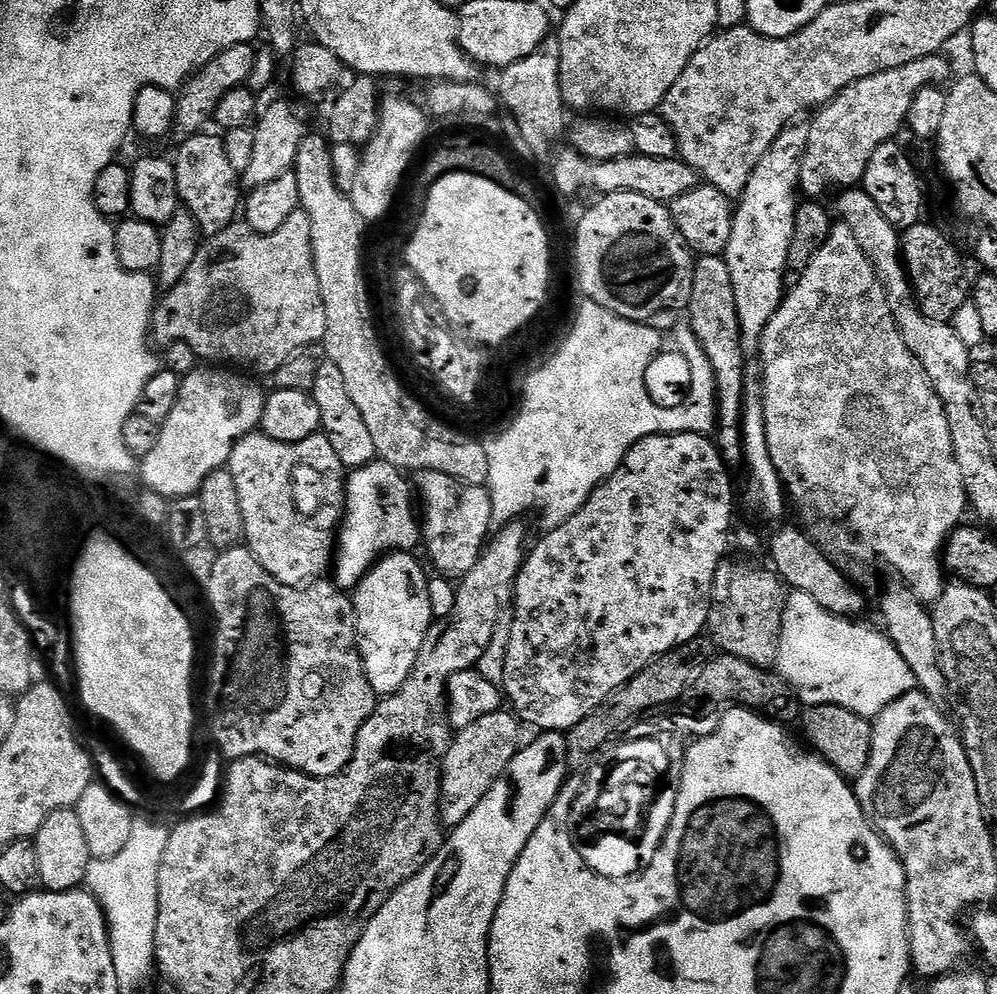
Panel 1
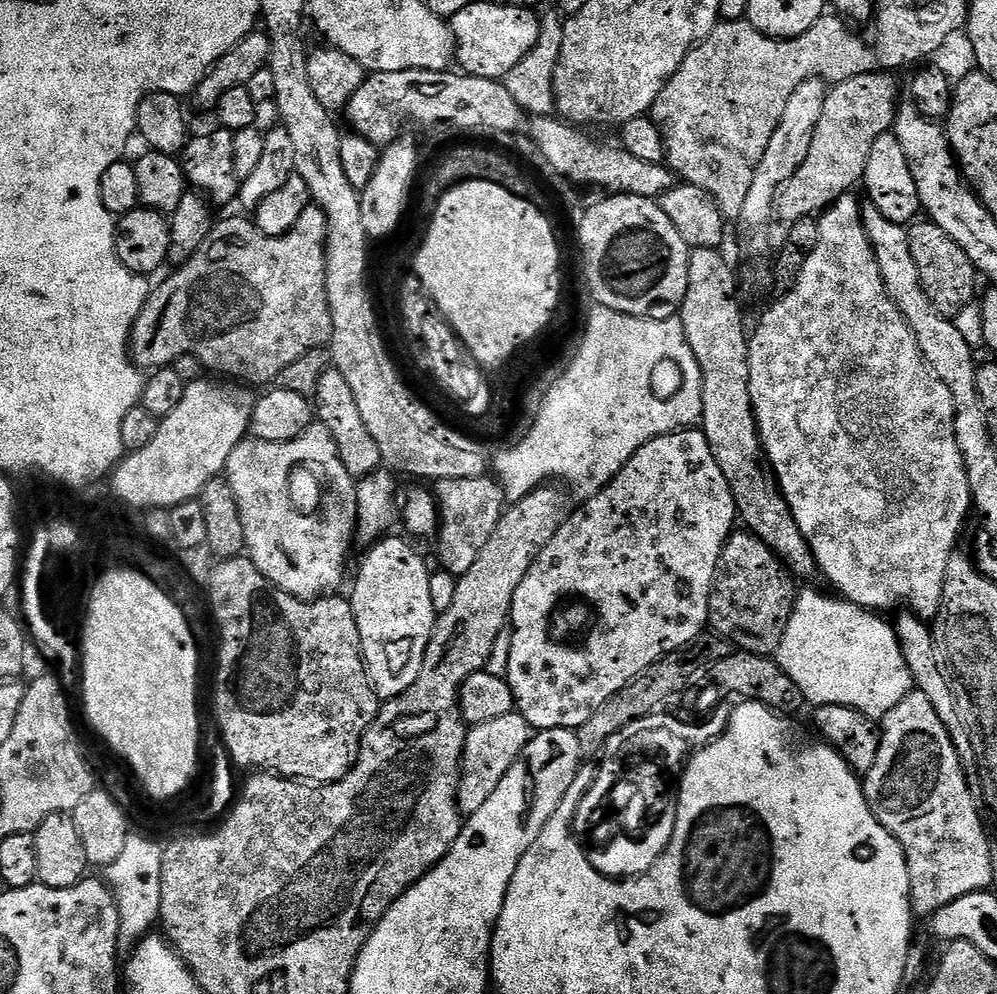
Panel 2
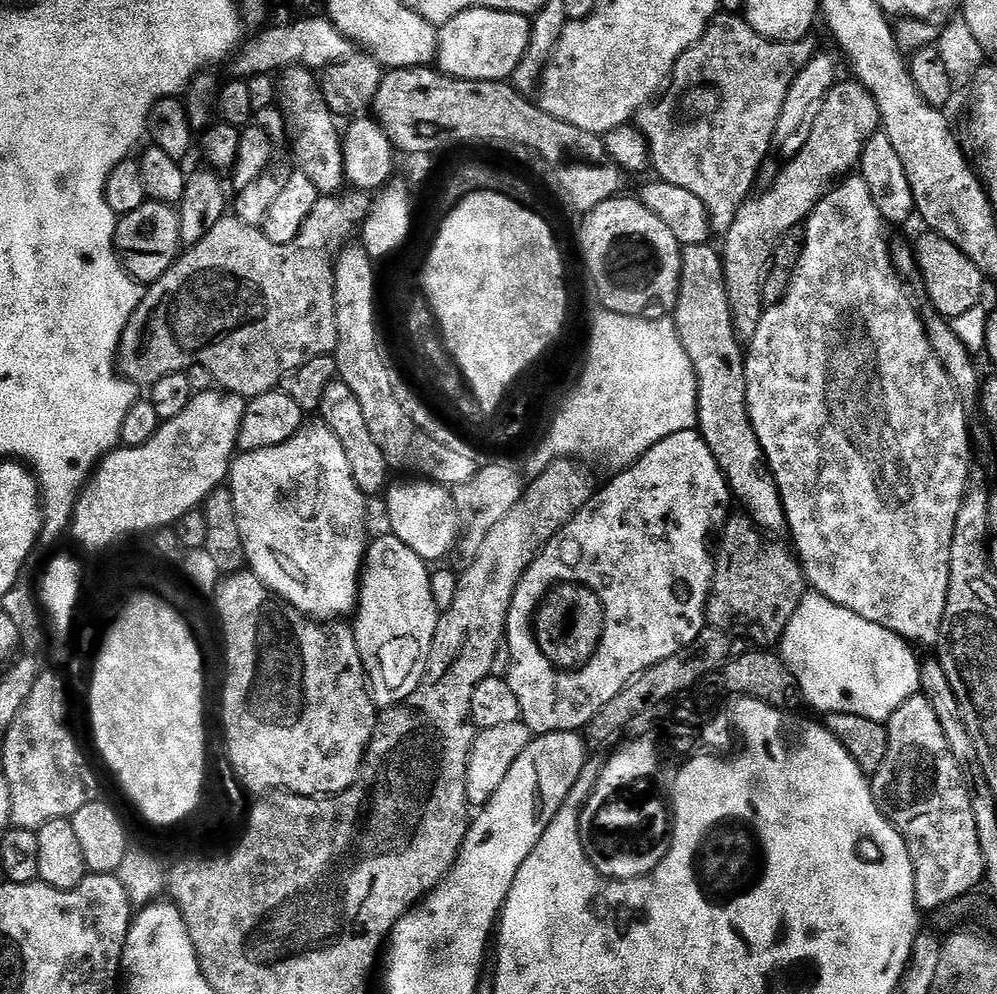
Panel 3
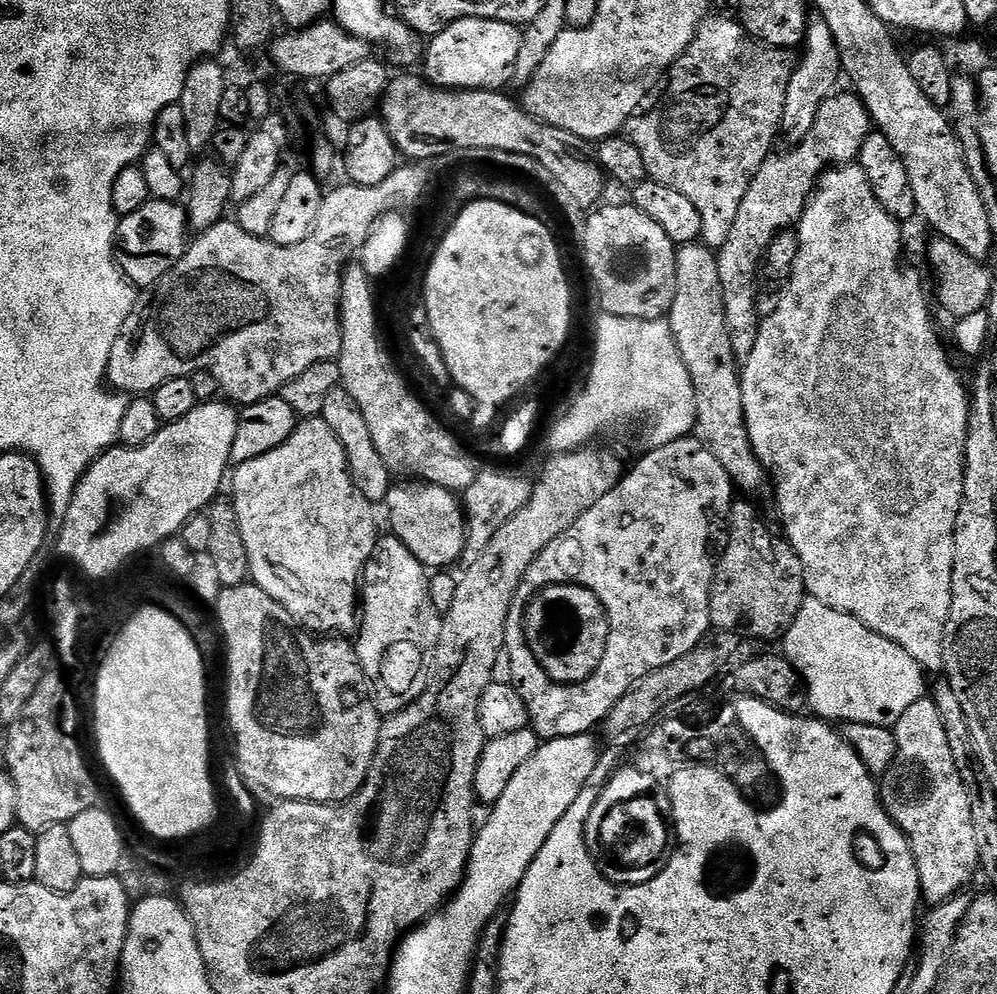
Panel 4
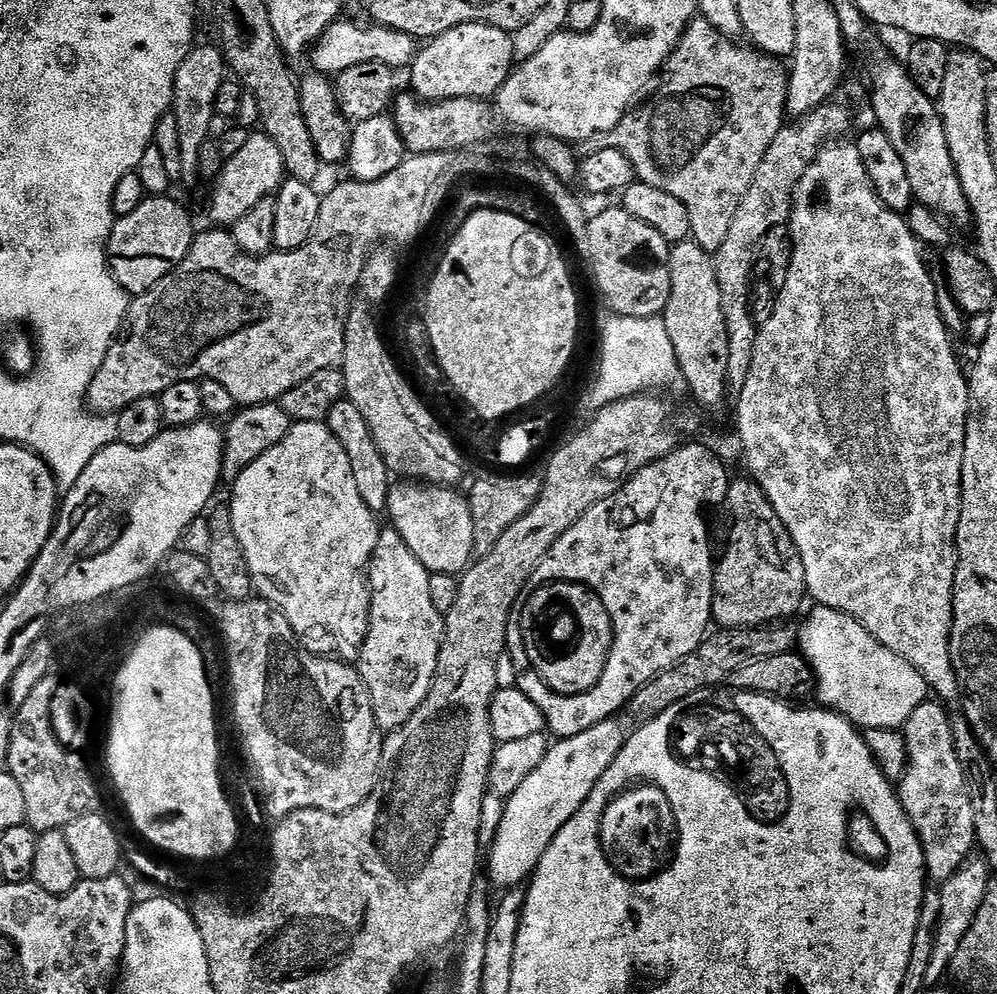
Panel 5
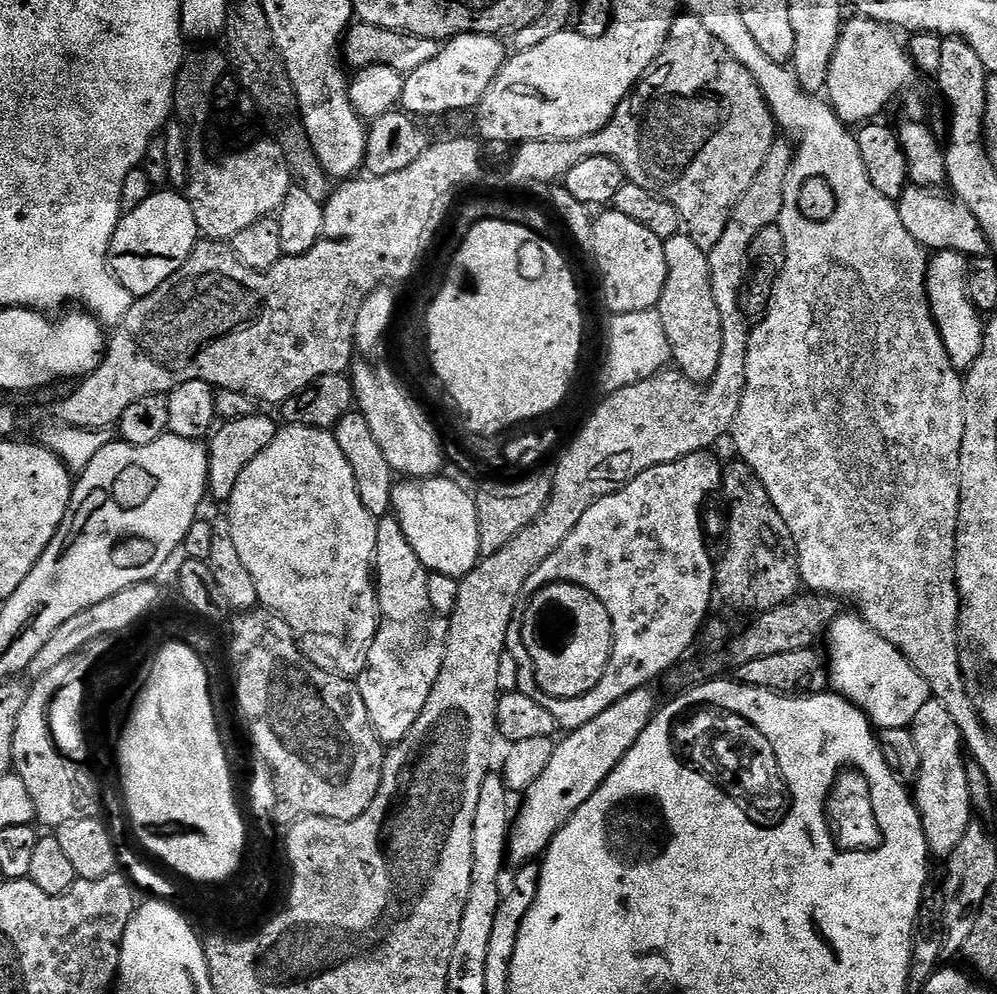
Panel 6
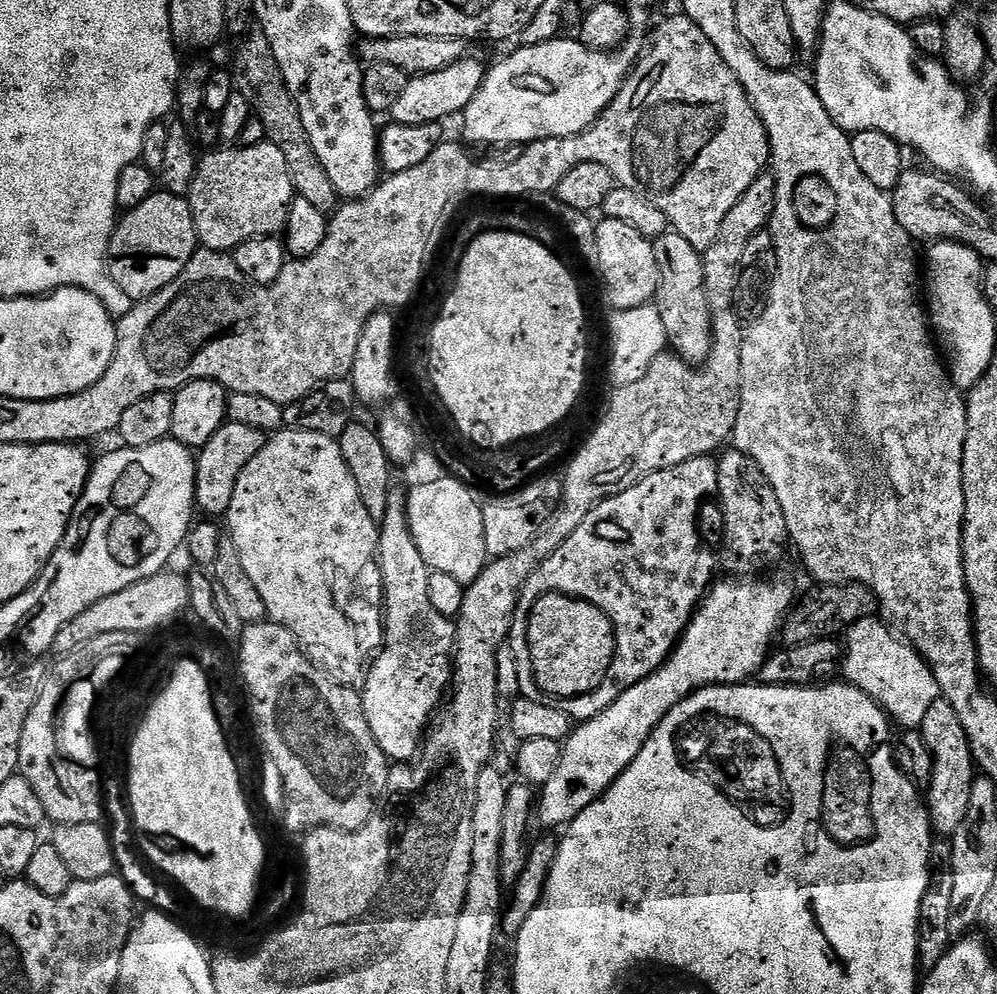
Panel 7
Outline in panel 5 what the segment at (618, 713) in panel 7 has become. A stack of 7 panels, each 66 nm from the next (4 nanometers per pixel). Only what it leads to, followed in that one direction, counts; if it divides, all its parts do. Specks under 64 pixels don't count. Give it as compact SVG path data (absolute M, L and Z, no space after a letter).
M616 718L603 720L590 726L590 730L582 730L582 734L578 734L574 738L556 740L549 747L542 762L538 762L538 766L534 770L530 770L530 774L526 774L526 780L514 790L512 796L507 797L502 822L498 826L496 837L490 842L489 848L492 849L489 852L487 849L486 852L488 876L500 887L500 890L523 885L531 877L542 854L546 852L550 842L558 834L558 830L562 830L562 826L574 816L582 806L582 802L586 802L586 798L596 788L598 778L602 778L602 774L606 774L606 766L610 766L610 762L614 762L618 750L622 750L626 739L626 731L624 732L623 726L618 721L619 719Z

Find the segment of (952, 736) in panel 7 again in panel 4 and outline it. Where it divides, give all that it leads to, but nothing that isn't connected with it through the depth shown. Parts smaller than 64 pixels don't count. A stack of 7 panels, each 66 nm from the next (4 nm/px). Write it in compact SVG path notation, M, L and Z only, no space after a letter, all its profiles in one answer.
M925 698L914 702L914 706L910 706L905 712L899 716L894 725L894 751L892 754L892 763L888 765L882 779L878 784L878 795L880 803L888 811L888 816L892 821L904 831L904 836L908 840L910 850L914 854L914 862L918 870L918 882L920 883L920 895L926 901L929 900L929 905L935 906L942 904L944 901L951 899L953 896L963 893L964 887L972 880L972 875L977 875L980 867L980 859L978 858L978 842L974 842L974 822L970 818L970 798L966 786L960 777L960 771L956 765L954 754L950 750L950 742L946 742L946 728L942 726L942 716L938 714L936 703L931 698Z

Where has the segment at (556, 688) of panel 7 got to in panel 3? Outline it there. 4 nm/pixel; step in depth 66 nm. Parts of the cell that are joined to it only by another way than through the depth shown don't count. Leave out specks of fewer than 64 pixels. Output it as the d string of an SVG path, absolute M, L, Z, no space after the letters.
M559 585L537 609L533 632L539 648L553 667L575 670L596 652L604 624L601 600L593 591L580 585Z

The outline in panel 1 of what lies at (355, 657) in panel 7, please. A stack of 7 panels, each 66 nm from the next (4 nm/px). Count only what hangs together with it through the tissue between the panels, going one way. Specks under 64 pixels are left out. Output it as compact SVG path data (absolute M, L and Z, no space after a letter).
M257 430L238 441L226 468L234 478L234 486L238 486L244 540L254 558L258 558L260 565L283 584L304 586L321 579L333 563L336 537L344 515L346 470L342 462L338 462L334 446L330 446L323 434L311 436L297 444L287 444Z

